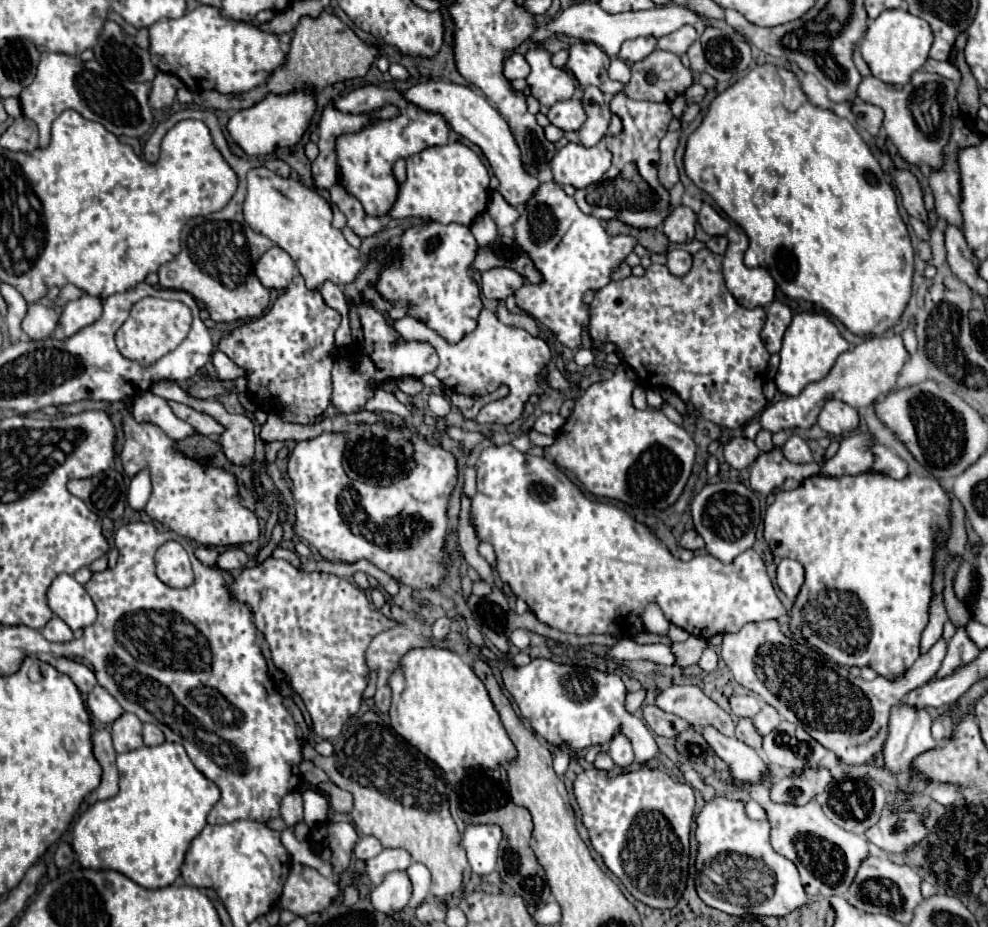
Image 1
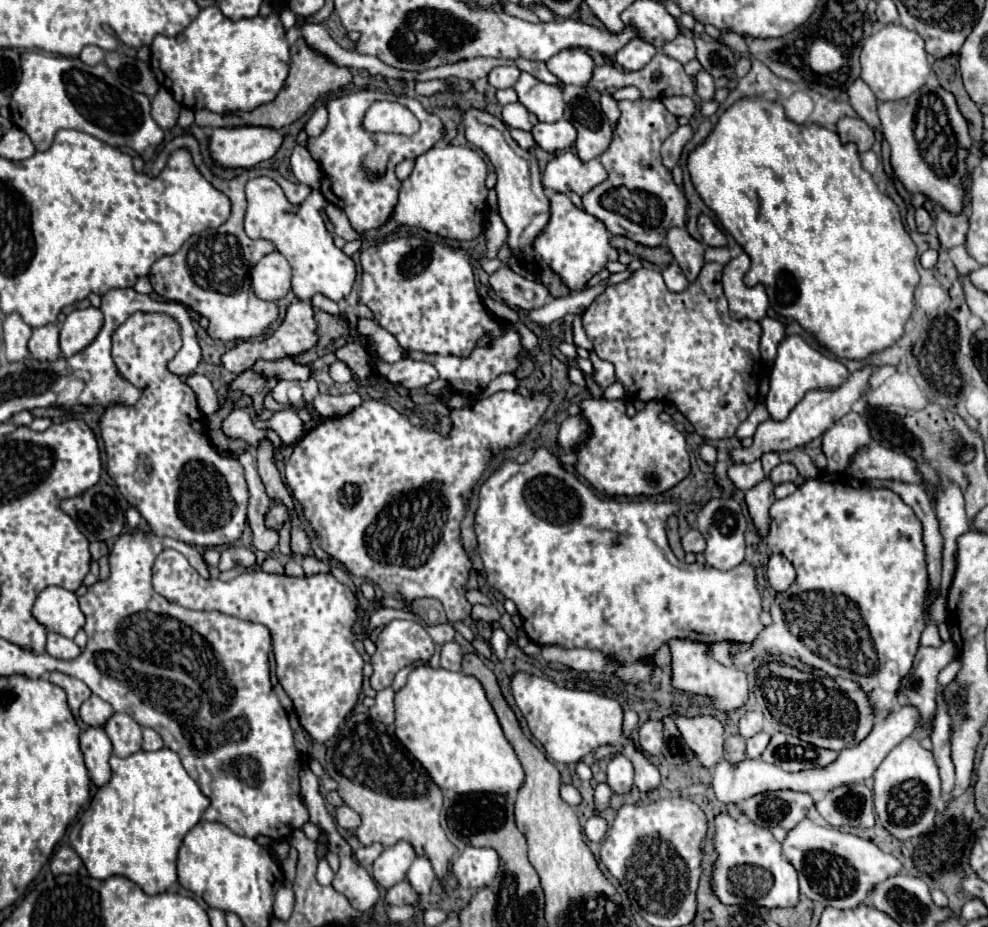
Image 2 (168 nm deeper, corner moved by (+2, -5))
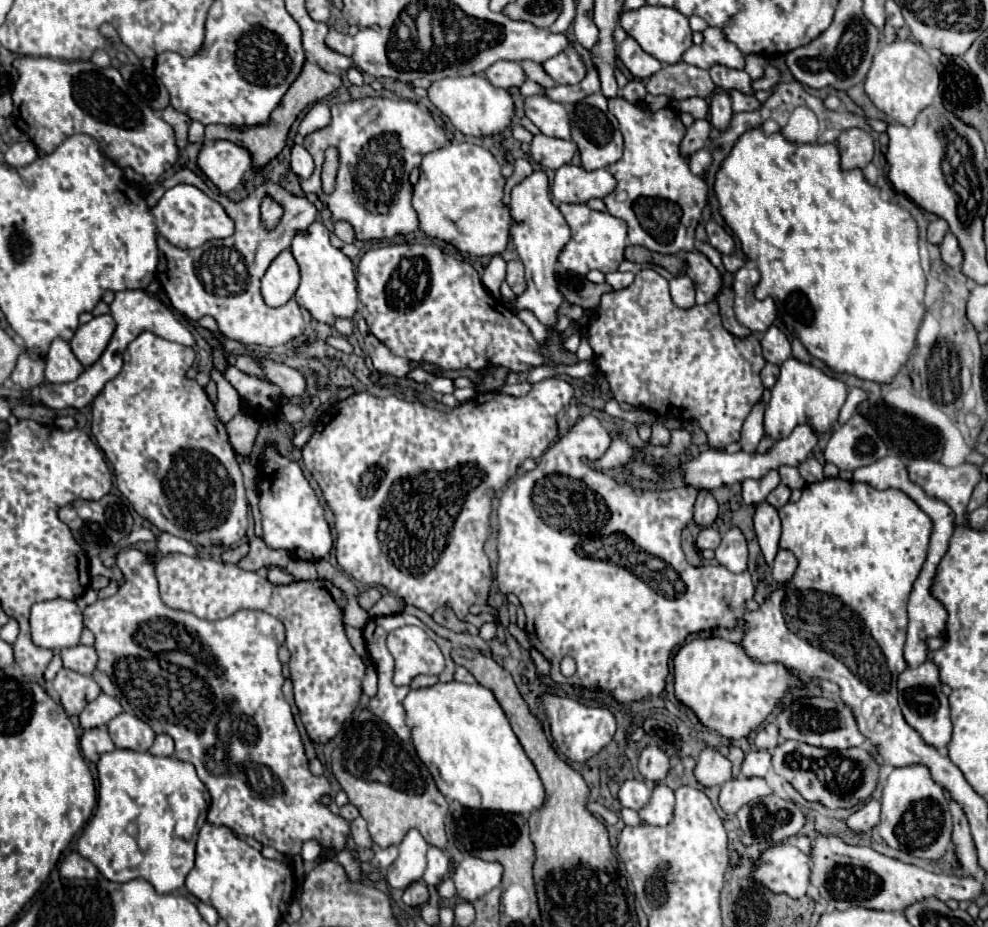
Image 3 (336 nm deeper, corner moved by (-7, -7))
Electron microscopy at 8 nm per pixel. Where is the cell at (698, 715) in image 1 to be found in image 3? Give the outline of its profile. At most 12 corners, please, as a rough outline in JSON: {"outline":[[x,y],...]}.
{"outline":[[707,746],[693,774],[705,788],[731,778],[731,762]]}

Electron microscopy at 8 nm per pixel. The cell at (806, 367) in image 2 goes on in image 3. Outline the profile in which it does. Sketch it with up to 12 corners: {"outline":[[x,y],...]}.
{"outline":[[781,364],[765,436],[835,426],[847,386],[811,364]]}

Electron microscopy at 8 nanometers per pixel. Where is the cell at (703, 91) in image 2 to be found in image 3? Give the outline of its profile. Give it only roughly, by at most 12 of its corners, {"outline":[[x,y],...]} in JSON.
{"outline":[[723,92],[711,98],[711,124],[721,132],[733,116],[731,98]]}

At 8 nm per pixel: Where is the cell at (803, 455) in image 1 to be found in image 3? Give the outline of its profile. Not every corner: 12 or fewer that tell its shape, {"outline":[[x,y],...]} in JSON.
{"outline":[[779,486],[767,496],[771,506],[785,506],[789,502],[791,490]]}

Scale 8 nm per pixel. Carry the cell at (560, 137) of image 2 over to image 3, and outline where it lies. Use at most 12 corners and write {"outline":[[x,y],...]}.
{"outline":[[537,134],[531,160],[543,170],[557,170],[571,162],[577,146]]}

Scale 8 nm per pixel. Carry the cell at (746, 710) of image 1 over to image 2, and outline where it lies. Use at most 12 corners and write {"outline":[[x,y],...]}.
{"outline":[[746,712],[738,728],[744,738],[762,730],[762,712]]}

